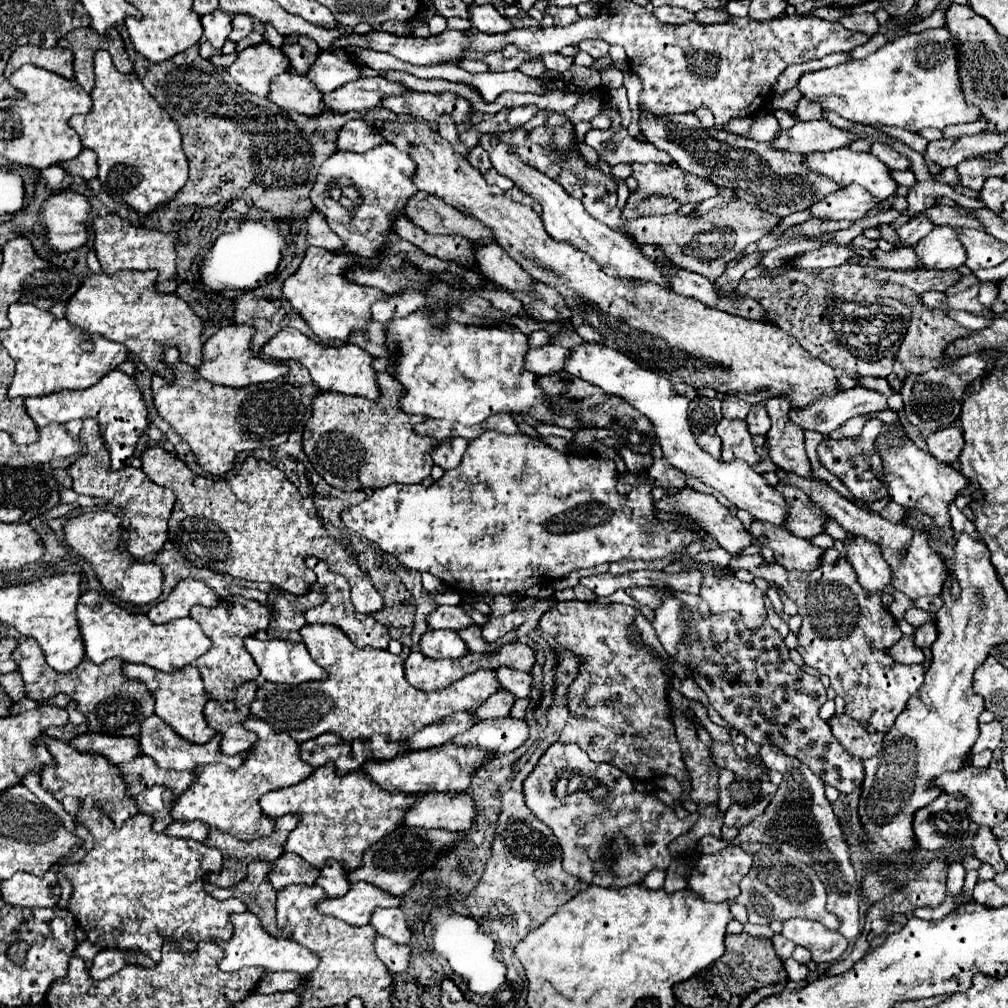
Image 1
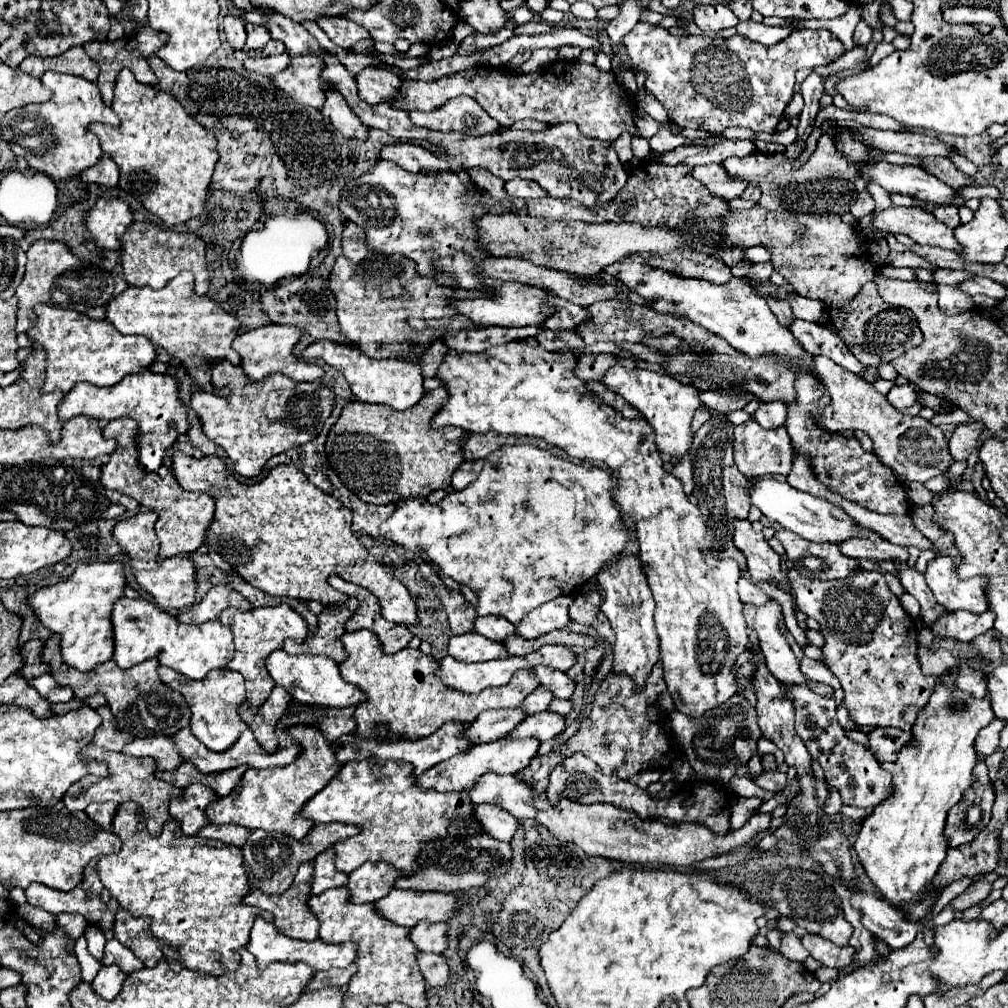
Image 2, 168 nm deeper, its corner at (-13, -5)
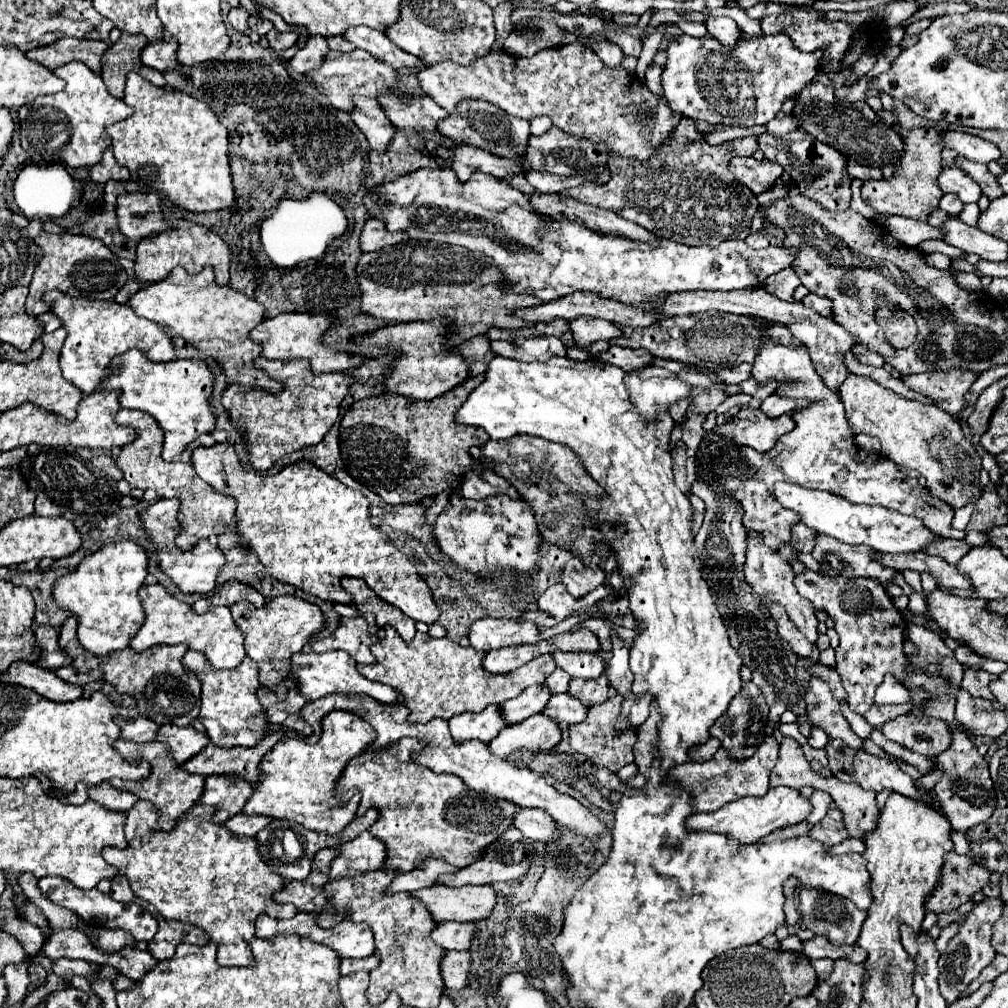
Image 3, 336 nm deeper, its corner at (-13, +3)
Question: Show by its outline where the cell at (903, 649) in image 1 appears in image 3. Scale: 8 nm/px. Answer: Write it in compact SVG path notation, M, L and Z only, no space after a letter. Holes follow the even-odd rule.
M966 669L964 671L964 679L962 679L962 687L972 695L972 697L984 697L988 701L994 703L994 709L1004 709L1000 703L994 701L994 695L990 691L990 683L996 681L998 677L988 673L988 671L974 671L974 669Z

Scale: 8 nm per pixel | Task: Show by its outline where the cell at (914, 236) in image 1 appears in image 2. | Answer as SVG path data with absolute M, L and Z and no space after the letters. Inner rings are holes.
M940 205L932 215L934 215L938 221L942 221L946 227L950 227L950 229L956 229L956 227L960 225L958 209L952 207L952 205Z

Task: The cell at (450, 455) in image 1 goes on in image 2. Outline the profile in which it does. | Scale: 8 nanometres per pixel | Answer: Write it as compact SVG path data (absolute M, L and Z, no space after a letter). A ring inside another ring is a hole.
M482 459L478 461L464 461L452 475L452 487L454 489L464 489L468 483L472 483L482 469Z

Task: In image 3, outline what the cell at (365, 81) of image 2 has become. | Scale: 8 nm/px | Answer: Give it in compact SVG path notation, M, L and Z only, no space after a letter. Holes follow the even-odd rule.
M378 97L380 105L384 105L384 111L388 113L388 117L392 119L392 125L396 129L402 129L410 141L410 145L428 155L430 159L436 159L436 147L432 143L424 143L422 131L430 131L430 133L438 133L436 125L438 121L446 119L446 111L442 107L438 107L430 97L414 97L414 101L410 101L410 105L398 105L398 97Z

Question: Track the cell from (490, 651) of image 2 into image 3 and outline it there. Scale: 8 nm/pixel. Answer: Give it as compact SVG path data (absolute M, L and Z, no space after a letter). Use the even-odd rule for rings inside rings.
M484 617L470 627L470 645L478 651L502 649L506 645L540 641L540 627L532 621Z

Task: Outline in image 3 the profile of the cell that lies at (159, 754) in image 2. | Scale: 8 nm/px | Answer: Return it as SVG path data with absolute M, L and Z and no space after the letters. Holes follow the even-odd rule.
M170 723L160 727L158 741L164 741L170 745L178 765L192 759L196 753L200 753L210 743L208 735L196 731L194 727L174 727Z

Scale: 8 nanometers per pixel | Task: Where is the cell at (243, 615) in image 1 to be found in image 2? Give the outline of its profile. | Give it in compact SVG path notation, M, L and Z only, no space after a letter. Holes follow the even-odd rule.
M286 603L276 605L276 607L248 609L248 611L224 609L220 613L220 623L226 625L226 627L230 627L232 633L234 633L234 657L226 665L226 669L238 671L238 673L244 675L244 681L246 681L246 701L250 703L252 709L258 709L262 705L262 701L266 701L266 697L274 689L274 681L266 673L266 665L264 665L268 653L274 651L274 649L280 649L282 643L284 643L284 639L294 639L296 643L304 641L306 639L306 631L308 631L306 623ZM254 635L262 635L262 637L254 637Z

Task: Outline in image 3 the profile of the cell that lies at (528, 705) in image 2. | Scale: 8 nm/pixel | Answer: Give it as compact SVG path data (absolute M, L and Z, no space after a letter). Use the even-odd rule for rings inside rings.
M556 669L556 671L546 679L546 685L552 689L552 693L566 693L570 679L572 679L572 677L570 677L566 671Z

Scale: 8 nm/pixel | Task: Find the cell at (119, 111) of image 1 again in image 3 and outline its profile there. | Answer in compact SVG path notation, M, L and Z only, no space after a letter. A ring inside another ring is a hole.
M132 71L128 73L124 103L134 107L134 115L106 129L112 137L118 165L130 169L130 181L166 195L172 203L192 213L220 211L234 205L228 131L204 101L156 87Z

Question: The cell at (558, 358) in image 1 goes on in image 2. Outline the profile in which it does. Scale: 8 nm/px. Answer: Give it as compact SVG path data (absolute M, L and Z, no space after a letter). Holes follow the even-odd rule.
M582 353L582 355L576 357L576 365L574 365L572 373L574 373L576 377L580 377L582 381L588 381L588 379L600 381L600 377L602 377L602 373L608 369L608 365L614 365L616 361L634 367L634 363L632 363L630 359L614 359L614 357L610 357L610 355Z

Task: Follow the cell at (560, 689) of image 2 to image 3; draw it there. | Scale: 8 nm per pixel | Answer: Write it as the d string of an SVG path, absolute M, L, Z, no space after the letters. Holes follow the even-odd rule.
M556 651L554 659L558 661L560 669L566 669L572 677L600 677L604 673L606 661L598 653L582 653L582 651Z

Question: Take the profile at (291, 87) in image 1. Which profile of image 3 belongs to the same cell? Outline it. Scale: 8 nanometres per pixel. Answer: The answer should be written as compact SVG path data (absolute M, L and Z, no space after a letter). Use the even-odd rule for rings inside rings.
M358 97L358 109L350 111L350 117L358 125L358 129L366 135L366 139L374 151L384 153L388 149L388 143L396 129L376 99Z

